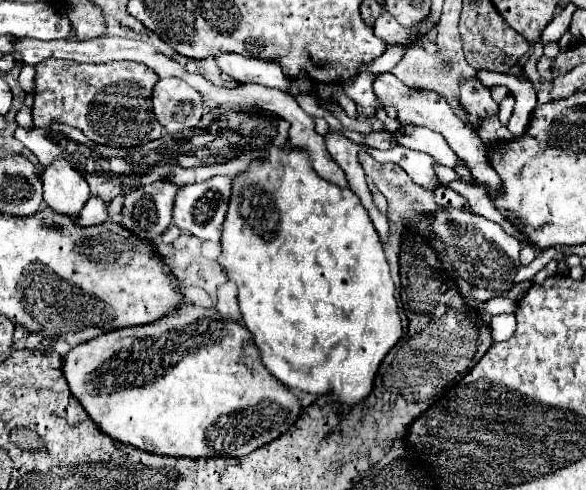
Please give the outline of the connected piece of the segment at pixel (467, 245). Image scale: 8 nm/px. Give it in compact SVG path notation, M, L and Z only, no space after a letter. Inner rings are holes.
M442 208L434 216L432 232L434 236L444 240L446 244L444 254L448 262L452 262L452 268L460 278L484 278L484 282L492 286L492 290L500 292L514 280L520 268L518 254L522 244L514 236L506 234L498 224L470 212L468 208L466 210Z

